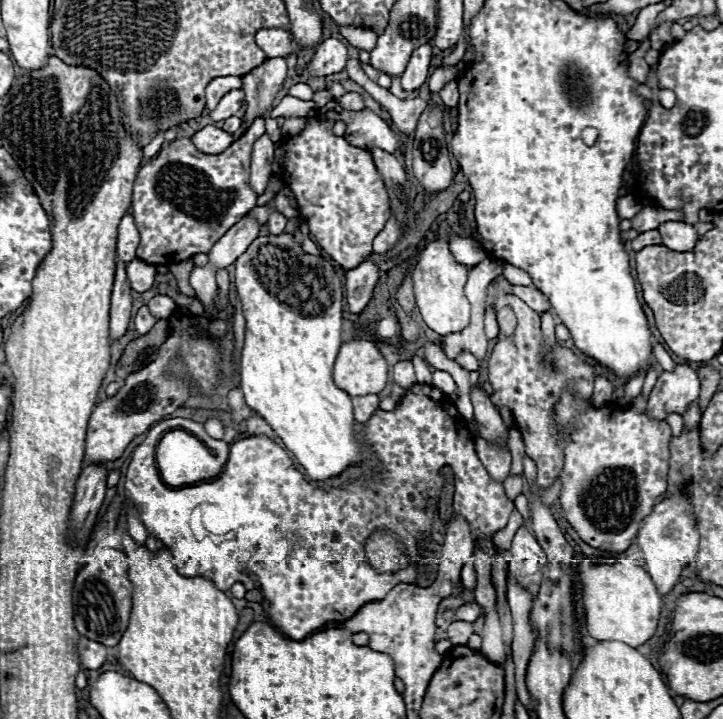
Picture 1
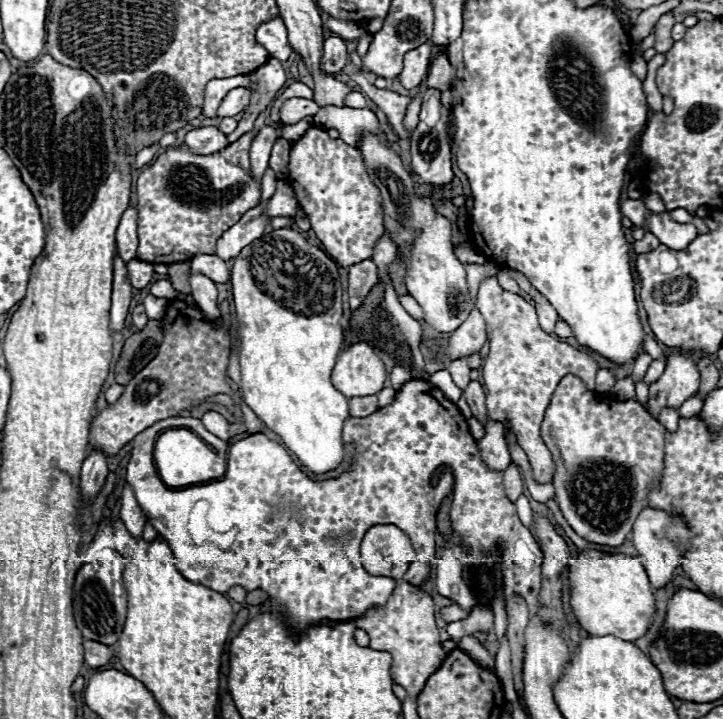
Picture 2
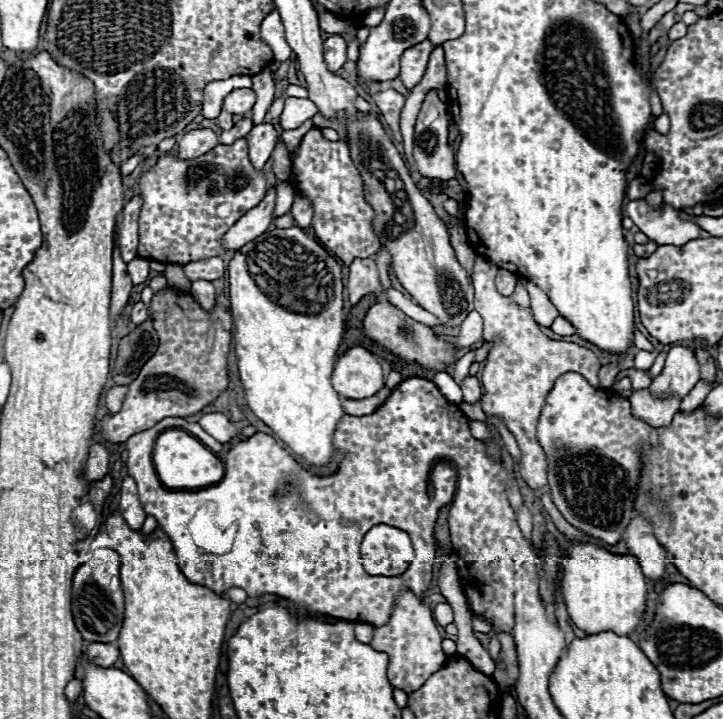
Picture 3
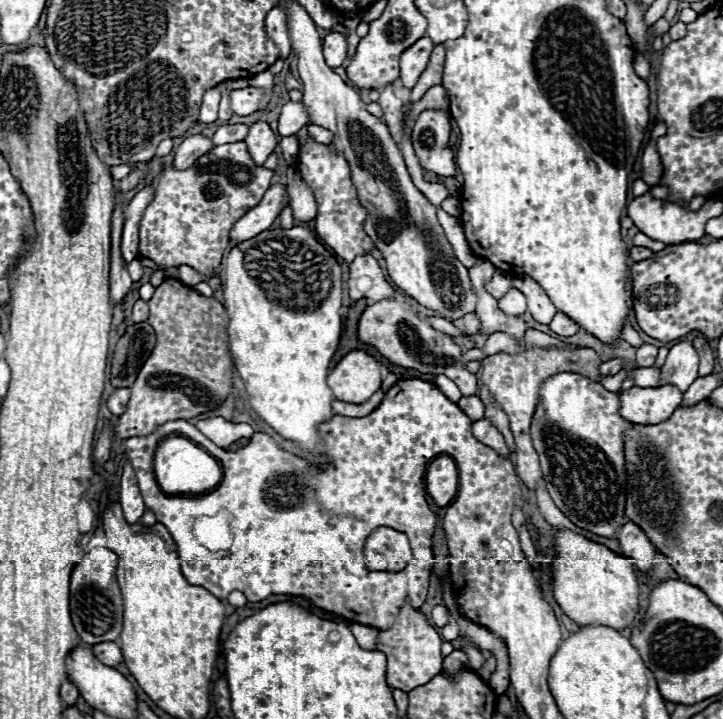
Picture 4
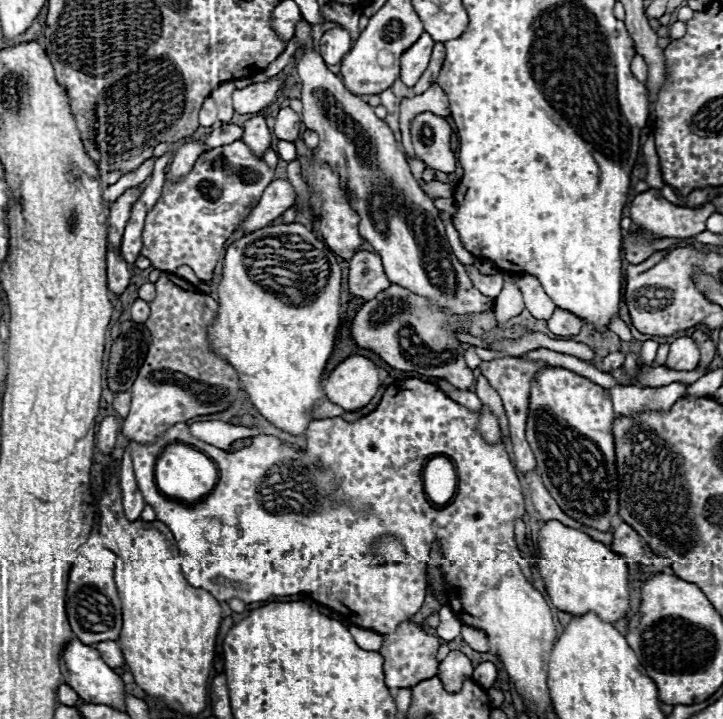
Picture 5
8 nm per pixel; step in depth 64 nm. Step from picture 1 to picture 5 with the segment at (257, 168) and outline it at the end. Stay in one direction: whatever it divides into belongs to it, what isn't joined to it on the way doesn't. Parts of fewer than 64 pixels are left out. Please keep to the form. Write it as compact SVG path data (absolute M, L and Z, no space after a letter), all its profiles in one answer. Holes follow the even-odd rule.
M254 116L254 118L246 120L242 128L244 128L242 140L246 140L246 144L254 150L254 154L262 156L266 152L266 148L270 146L270 130L266 126L264 116Z

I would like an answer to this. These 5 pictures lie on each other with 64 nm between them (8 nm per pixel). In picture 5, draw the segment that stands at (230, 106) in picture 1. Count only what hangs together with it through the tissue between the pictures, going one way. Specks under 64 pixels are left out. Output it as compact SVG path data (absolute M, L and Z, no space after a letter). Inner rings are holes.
M268 78L260 84L250 84L242 90L234 92L234 110L240 114L256 114L268 104L274 102L278 90L282 86L282 80Z

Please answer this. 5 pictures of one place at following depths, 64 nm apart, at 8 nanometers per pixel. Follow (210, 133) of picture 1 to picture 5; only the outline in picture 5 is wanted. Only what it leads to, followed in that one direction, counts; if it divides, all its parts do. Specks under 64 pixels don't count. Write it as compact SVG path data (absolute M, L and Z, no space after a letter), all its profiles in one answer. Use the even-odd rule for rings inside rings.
M188 142L184 144L182 148L178 148L178 152L174 154L170 166L168 166L168 172L166 172L166 180L168 182L178 182L180 178L184 178L190 168L194 166L194 160L206 152L206 146L202 142Z

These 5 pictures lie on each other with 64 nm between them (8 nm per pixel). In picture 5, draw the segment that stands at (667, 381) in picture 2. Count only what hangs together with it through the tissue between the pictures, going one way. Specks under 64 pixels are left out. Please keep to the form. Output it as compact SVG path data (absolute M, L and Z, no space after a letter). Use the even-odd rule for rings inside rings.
M680 336L670 344L666 368L670 370L694 370L700 362L700 346L690 336Z

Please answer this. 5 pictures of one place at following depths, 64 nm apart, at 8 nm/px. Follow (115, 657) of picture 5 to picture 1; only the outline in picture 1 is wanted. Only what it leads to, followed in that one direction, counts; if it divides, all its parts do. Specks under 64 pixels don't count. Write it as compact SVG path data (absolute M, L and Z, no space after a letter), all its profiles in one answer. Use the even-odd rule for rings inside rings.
M84 636L78 642L78 652L82 656L82 666L90 670L98 670L106 662L106 656L108 656L108 648L104 644L98 644Z

